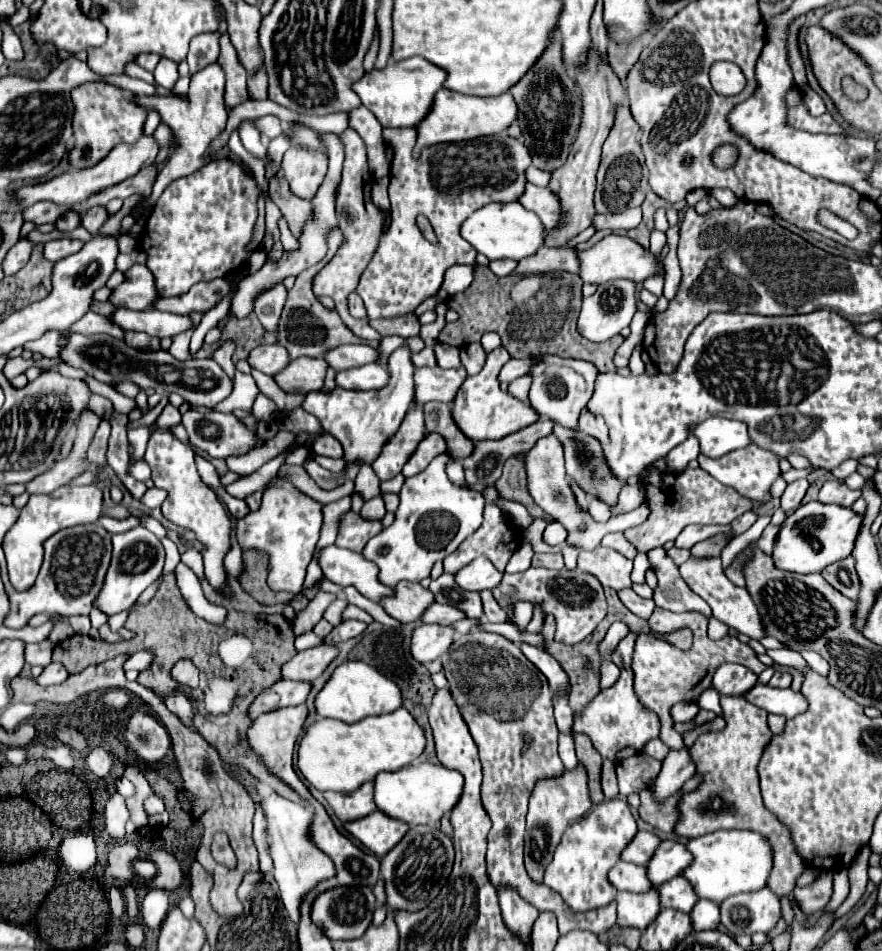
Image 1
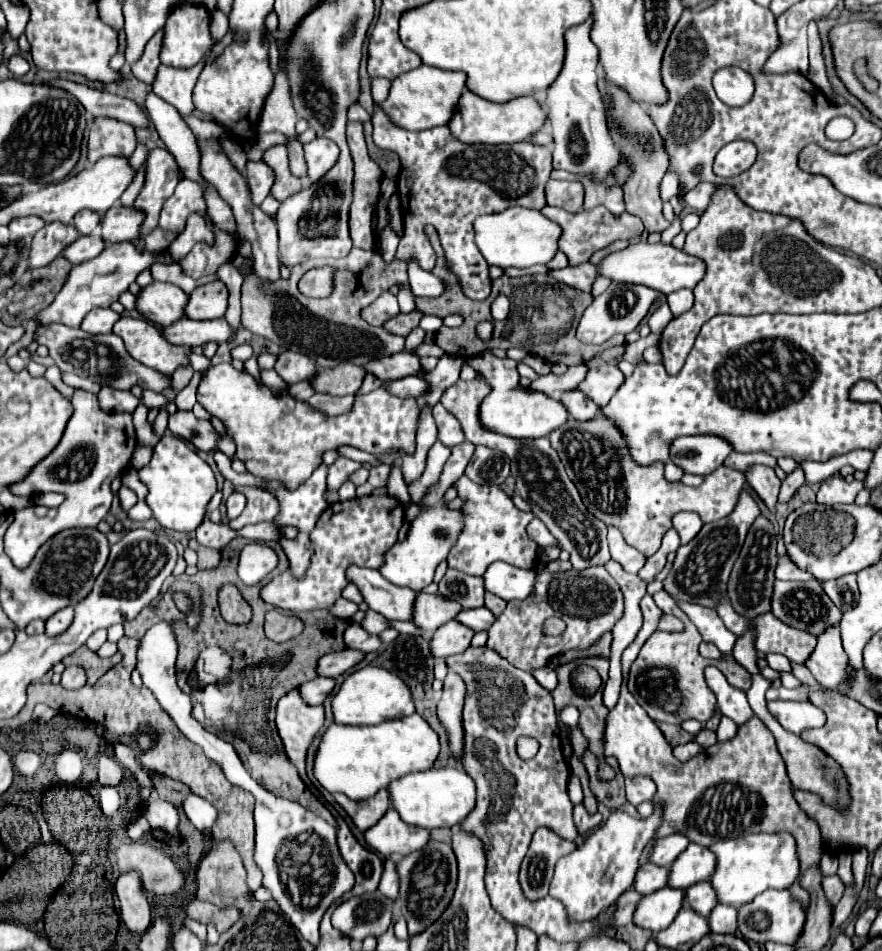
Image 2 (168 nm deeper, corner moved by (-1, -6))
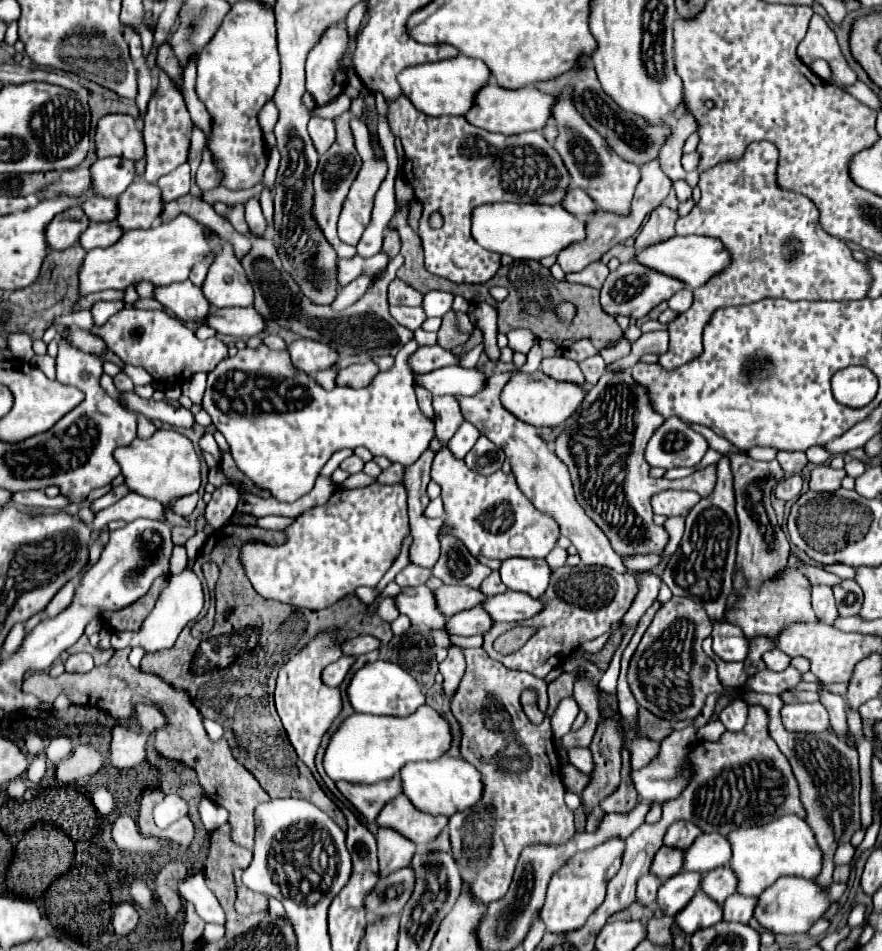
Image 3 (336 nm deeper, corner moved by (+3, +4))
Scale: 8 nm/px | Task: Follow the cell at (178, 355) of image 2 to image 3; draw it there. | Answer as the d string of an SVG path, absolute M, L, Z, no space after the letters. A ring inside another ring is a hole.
M122 308L116 316L112 316L112 320L108 320L100 328L92 324L90 312L84 310L78 314L60 316L56 320L56 326L78 326L84 330L92 330L96 336L102 336L102 340L120 360L144 368L156 382L164 386L180 386L196 372L210 372L228 354L228 348L218 338L198 340L196 334L188 326L184 326L184 322L176 320L176 316L164 310L148 312L148 310Z

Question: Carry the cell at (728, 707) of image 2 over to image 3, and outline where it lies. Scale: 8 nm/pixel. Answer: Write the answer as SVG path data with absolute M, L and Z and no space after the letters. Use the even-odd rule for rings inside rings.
M736 698L736 700L732 700L732 702L720 712L720 720L722 720L722 724L726 726L726 730L738 732L738 730L742 730L744 724L746 724L746 714L748 714L748 706L744 704L744 700Z

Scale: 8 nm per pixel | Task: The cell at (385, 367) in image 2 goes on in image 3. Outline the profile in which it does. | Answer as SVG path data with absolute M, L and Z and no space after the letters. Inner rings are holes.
M436 344L436 346L418 348L418 350L408 358L408 364L410 364L410 368L412 368L414 374L432 372L432 370L436 370L436 368L450 366L450 364L458 364L458 362L460 362L460 358L456 358L450 350L440 348L438 344Z

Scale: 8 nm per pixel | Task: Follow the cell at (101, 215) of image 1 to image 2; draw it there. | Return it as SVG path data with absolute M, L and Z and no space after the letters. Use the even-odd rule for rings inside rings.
M116 204L102 216L102 238L104 242L126 242L140 238L144 224L144 212Z

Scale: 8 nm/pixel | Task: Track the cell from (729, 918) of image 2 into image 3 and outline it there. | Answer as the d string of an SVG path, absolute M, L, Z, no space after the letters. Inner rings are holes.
M732 894L722 904L724 920L746 924L752 918L752 908L754 906L756 906L756 898L746 898L746 896L740 896L740 894Z

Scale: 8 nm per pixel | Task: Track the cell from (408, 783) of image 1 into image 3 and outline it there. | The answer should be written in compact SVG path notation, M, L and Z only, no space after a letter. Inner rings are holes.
M442 756L432 762L408 762L400 770L400 780L402 780L402 792L408 796L408 800L426 814L442 814L442 816L452 816L460 810L470 808L482 792L482 776L480 772L466 762L464 758L452 758L452 756Z

